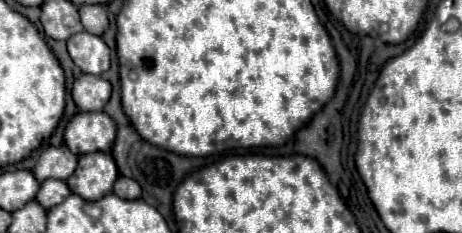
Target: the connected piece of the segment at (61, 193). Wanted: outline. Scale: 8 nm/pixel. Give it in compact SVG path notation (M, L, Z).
M46 180L46 182L42 182L42 186L36 194L36 200L48 210L48 208L60 204L68 196L70 196L70 188L64 180Z

